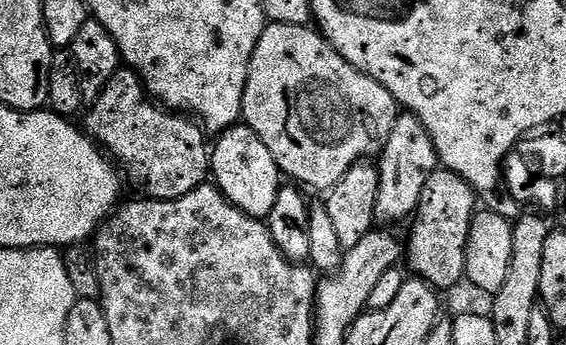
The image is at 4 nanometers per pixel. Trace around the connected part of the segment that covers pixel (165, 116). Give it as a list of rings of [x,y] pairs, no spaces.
[[[120,68],[87,112],[88,118],[82,125],[88,136],[119,166],[129,182],[132,180],[138,188],[148,192],[145,194],[151,200],[173,201],[182,195],[190,195],[190,191],[209,180],[210,141],[207,141],[205,130],[191,116],[169,111],[153,101],[133,69]]]

